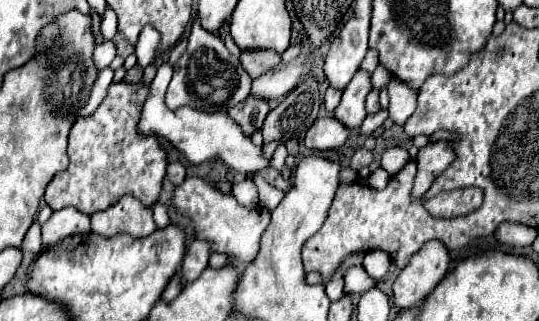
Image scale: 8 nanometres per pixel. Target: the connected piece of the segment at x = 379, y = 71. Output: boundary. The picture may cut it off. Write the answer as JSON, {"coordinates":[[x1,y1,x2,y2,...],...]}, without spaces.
{"coordinates":[[380,64,380,66,374,70,372,80,374,80,374,88,380,90,380,88,384,88,384,86,390,82,390,72]]}

